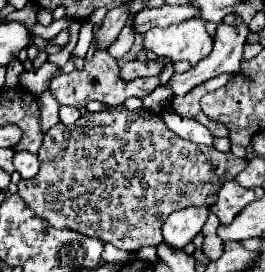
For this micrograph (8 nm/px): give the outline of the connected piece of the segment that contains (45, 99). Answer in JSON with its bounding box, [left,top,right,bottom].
[39,92,59,132]

